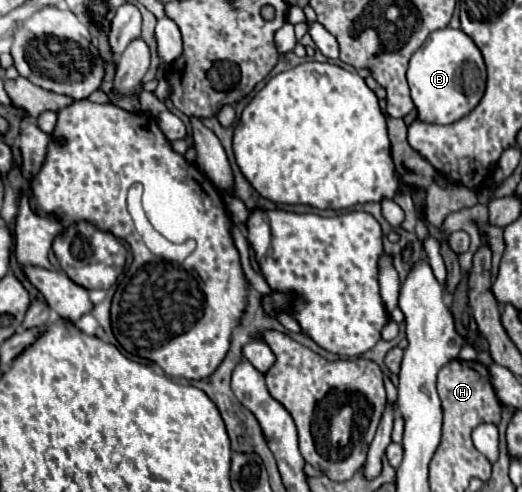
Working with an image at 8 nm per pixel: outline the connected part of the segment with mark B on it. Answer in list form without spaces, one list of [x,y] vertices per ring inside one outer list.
[[[444,28],[432,32],[414,52],[406,78],[412,102],[418,110],[418,120],[446,126],[464,118],[480,102],[486,86],[486,66],[480,50],[462,30]]]

